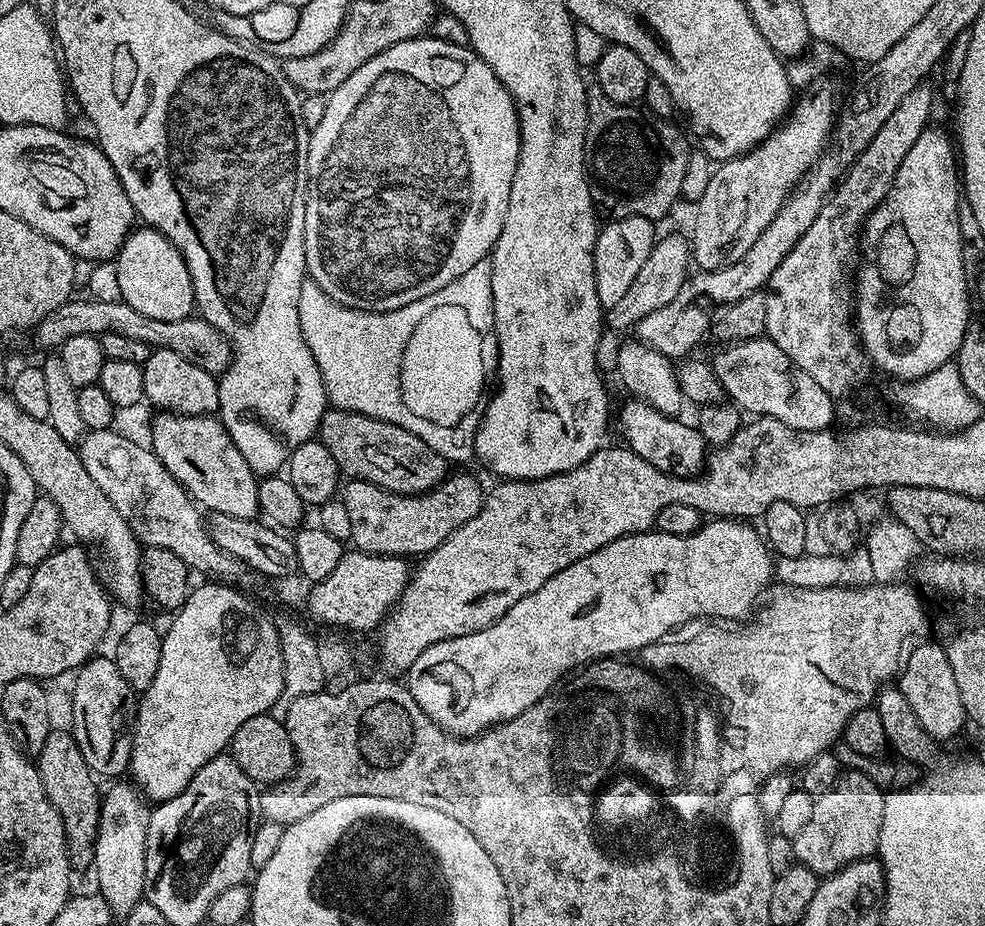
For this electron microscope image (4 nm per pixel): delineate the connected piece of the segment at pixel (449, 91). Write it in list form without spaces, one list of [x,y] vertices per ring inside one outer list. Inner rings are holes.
[[[417,38],[398,42],[390,46],[390,50],[382,50],[382,54],[358,66],[358,70],[354,70],[354,74],[350,74],[350,78],[338,86],[338,90],[327,93],[326,114],[322,114],[322,122],[318,122],[318,126],[310,129],[304,235],[307,275],[315,284],[322,286],[322,290],[326,290],[334,302],[359,312],[398,310],[402,306],[410,306],[410,302],[426,298],[426,294],[434,294],[434,290],[442,290],[442,286],[454,282],[454,278],[462,278],[470,266],[489,259],[506,222],[510,182],[514,182],[519,153],[520,123],[514,102],[506,86],[498,82],[492,67],[471,47],[452,45],[449,41],[435,38]]]

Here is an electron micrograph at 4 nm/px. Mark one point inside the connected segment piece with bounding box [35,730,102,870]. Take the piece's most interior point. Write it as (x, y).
(70, 784)

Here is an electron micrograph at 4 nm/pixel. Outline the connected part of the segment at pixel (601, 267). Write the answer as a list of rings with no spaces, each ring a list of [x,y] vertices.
[[[631,216],[621,220],[608,220],[607,223],[596,233],[596,245],[594,254],[594,282],[598,290],[598,302],[607,310],[617,305],[621,297],[625,296],[626,290],[633,285],[638,270],[650,257],[650,252],[658,239],[657,225],[653,221],[641,216]]]

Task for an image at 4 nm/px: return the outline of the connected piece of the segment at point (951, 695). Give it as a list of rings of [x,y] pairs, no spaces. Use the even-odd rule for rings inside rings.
[[[920,644],[912,653],[907,653],[898,672],[900,693],[910,702],[914,718],[926,730],[933,741],[948,740],[956,736],[966,725],[962,694],[958,694],[958,682],[954,682],[954,670],[950,670],[947,651],[936,644]],[[908,660],[908,661],[907,661]],[[900,680],[900,681],[899,681]]]

